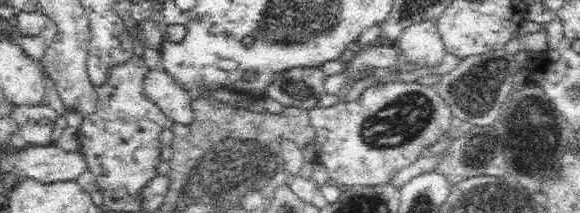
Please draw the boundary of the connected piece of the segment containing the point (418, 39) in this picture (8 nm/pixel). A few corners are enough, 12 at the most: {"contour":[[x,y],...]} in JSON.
{"contour":[[419,19],[397,45],[407,61],[435,67],[447,53],[437,19]]}

